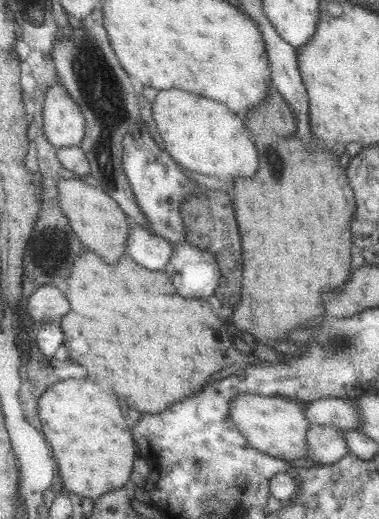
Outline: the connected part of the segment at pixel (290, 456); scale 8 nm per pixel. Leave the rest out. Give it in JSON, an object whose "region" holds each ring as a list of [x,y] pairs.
{"region":[[[242,394],[233,398],[233,402],[229,404],[229,412],[242,430],[242,435],[258,451],[284,461],[308,458],[309,431],[312,426],[296,400],[280,395]]]}

